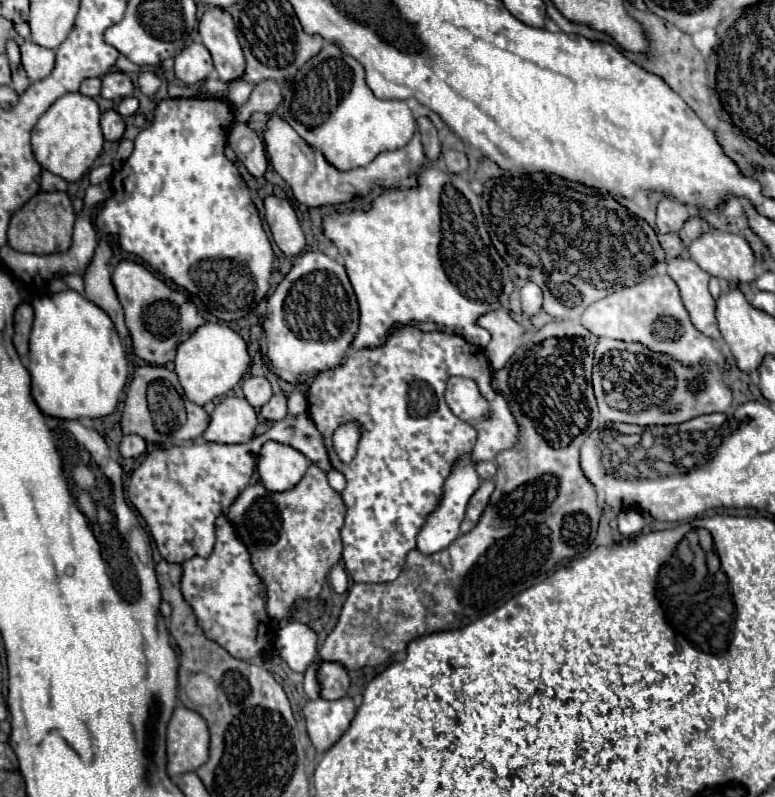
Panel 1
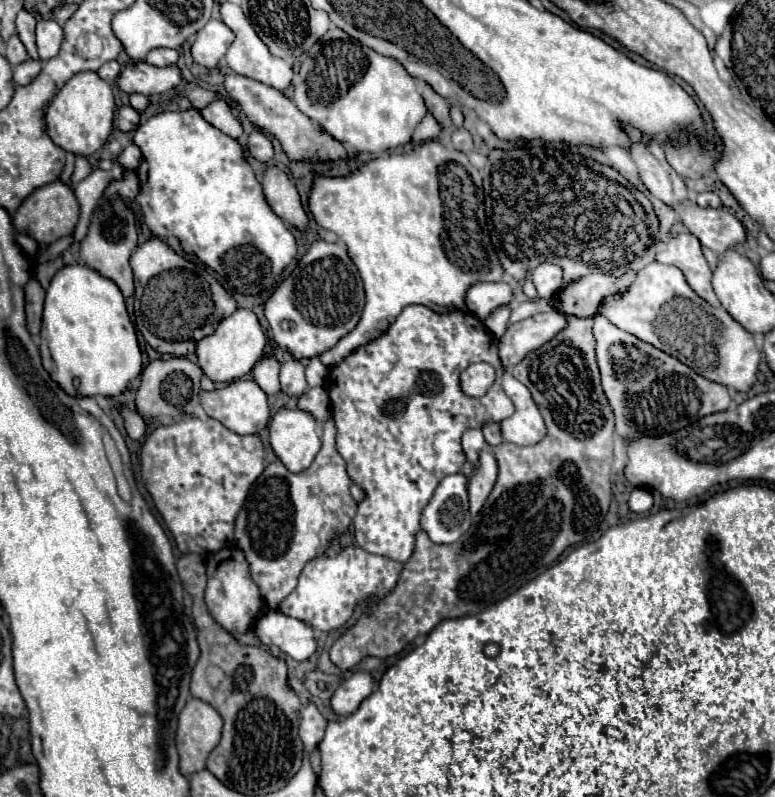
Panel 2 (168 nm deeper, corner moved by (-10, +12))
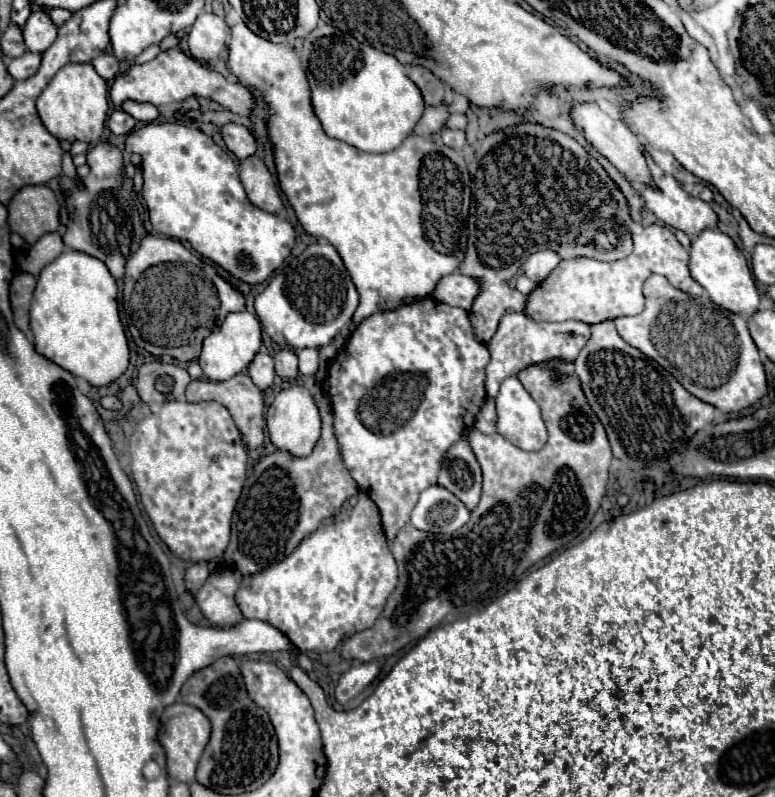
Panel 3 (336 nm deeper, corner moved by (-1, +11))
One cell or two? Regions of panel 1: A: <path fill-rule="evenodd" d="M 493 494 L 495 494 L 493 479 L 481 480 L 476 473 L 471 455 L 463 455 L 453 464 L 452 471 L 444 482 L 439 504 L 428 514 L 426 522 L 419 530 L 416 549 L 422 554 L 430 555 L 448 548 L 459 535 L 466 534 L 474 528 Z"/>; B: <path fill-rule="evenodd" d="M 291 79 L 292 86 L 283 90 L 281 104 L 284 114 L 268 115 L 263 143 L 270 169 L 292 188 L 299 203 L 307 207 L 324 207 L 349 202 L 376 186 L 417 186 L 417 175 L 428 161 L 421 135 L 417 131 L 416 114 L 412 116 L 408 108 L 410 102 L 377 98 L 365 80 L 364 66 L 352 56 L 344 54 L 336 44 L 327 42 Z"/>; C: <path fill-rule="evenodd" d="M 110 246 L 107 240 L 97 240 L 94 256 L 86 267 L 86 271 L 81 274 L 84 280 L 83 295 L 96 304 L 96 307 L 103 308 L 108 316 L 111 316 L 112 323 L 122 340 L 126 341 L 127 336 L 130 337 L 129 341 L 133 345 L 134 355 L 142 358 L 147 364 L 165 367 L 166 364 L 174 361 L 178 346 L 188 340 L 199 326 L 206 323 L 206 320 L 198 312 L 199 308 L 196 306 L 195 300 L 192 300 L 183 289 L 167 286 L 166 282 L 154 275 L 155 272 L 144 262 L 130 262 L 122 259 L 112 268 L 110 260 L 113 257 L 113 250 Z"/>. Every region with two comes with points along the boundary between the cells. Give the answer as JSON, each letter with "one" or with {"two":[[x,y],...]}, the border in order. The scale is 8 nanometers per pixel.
{"A":{"two":[[481,480],[467,501],[465,513],[459,523],[459,531],[461,533]]},"B":{"two":[[280,114],[303,139],[341,170],[365,165],[380,152],[399,148],[416,130]]},"C":{"two":[[112,268],[110,273],[111,282],[123,310],[124,324],[129,335]]}}

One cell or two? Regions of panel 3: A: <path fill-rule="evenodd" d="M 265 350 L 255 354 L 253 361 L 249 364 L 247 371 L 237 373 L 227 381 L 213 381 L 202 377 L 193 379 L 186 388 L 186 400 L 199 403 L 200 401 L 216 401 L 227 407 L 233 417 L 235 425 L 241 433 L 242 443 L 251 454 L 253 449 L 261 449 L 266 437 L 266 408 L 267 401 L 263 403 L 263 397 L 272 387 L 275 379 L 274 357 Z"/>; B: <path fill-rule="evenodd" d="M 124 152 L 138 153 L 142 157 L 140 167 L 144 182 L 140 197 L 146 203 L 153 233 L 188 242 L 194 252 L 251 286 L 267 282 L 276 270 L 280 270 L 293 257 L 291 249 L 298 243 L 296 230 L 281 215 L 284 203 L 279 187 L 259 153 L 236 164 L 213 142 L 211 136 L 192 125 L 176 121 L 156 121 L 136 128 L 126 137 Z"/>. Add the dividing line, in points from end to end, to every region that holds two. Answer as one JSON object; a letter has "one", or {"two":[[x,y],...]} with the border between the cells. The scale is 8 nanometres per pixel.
{"A":{"two":[[247,371],[248,376],[265,393]]},"B":{"two":[[238,164],[238,178],[246,196],[260,208],[280,214]]}}

